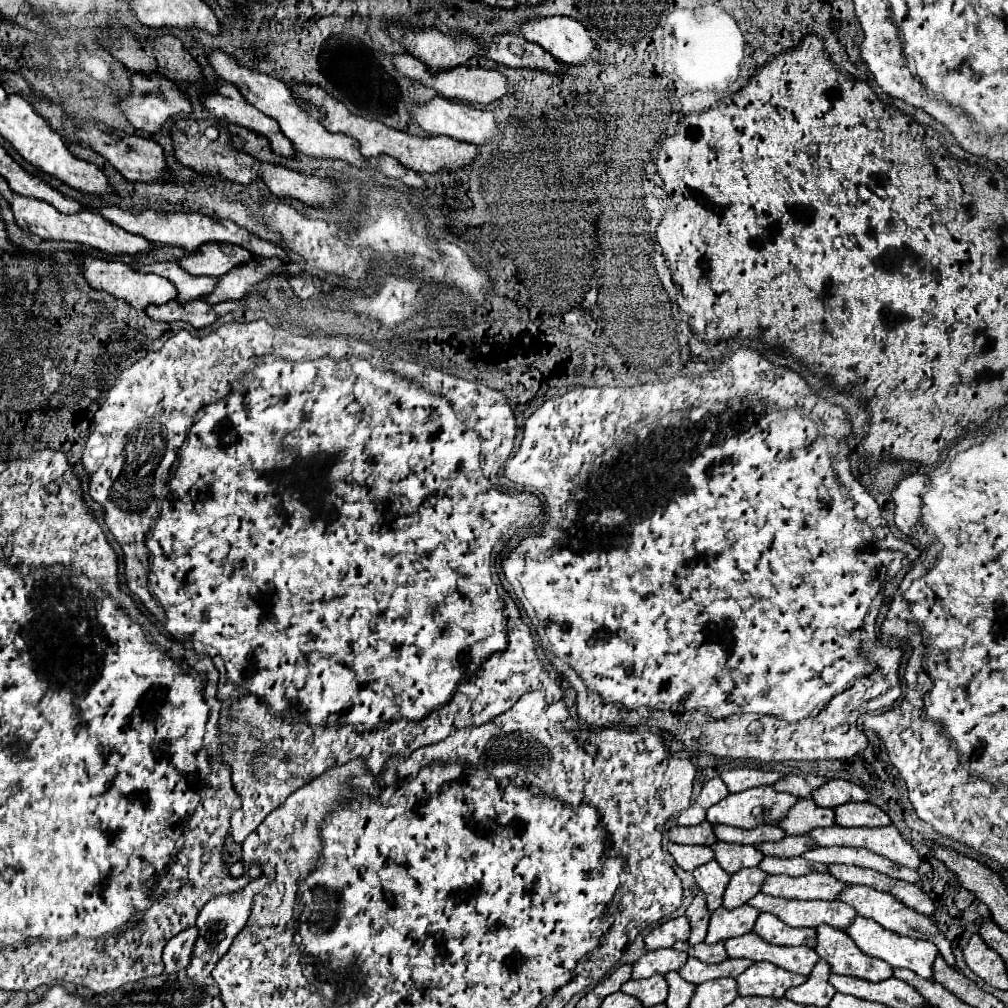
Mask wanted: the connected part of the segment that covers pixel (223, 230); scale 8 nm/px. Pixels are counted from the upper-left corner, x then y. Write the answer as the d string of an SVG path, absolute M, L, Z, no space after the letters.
M108 204L108 206L102 206L96 210L98 214L102 214L108 222L120 226L122 230L130 232L130 234L138 234L138 236L144 236L148 242L152 244L170 244L170 246L180 246L180 248L186 248L190 252L198 250L204 242L230 242L230 244L240 244L244 246L246 250L250 250L252 254L256 256L262 256L262 258L272 258L272 256L278 256L282 258L284 262L288 262L288 256L286 252L272 244L272 242L266 242L254 234L250 234L248 230L244 228L236 228L236 224L232 220L224 220L224 218L212 218L212 216L204 216L204 214L184 214L184 212L176 212L176 214L164 214L164 212L158 212L154 208L144 208L144 210L138 210L138 212L132 212L132 210L122 210L114 204Z

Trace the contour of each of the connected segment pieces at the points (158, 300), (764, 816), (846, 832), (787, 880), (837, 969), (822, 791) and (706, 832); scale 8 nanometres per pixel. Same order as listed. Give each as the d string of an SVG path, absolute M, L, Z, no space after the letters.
M82 252L80 254L80 260L82 260L82 274L86 276L86 282L94 288L94 290L106 290L108 294L116 296L116 298L122 298L126 300L130 306L142 310L146 308L148 304L166 304L168 300L174 300L176 298L176 290L174 286L170 286L170 280L162 278L162 276L156 276L156 274L142 274L142 272L136 272L132 270L128 264L124 262L110 262L110 260L104 260L104 258L94 258L92 254L88 252Z
M758 786L722 798L708 810L708 820L712 824L730 824L736 828L778 824L796 800L796 796L776 792L772 786Z
M830 826L830 828L816 828L810 830L808 836L818 846L858 846L866 848L874 854L880 854L884 858L890 858L892 862L898 862L908 868L918 868L920 858L916 850L900 836L896 826L886 828L842 828L842 826Z
M810 872L800 878L794 876L766 876L760 892L780 898L796 898L796 900L834 900L844 882L832 878L826 872Z
M826 924L816 926L816 954L830 964L834 974L858 976L870 982L880 982L892 976L892 968L884 960L872 958L854 946L852 938Z
M826 780L820 788L812 792L812 798L818 806L834 808L842 802L864 802L868 800L868 794L862 786L856 786L848 780Z
M702 822L696 826L672 826L668 830L668 838L678 844L714 844L716 836L710 822Z

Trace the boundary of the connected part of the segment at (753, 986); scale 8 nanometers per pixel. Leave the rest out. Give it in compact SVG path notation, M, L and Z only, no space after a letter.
M754 962L736 978L738 996L774 996L782 998L792 986L800 986L806 978L790 974L770 962Z

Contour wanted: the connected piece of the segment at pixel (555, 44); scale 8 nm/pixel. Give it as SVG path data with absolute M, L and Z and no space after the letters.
M568 16L532 18L522 22L518 30L526 40L540 44L564 64L582 64L594 50L586 28Z

